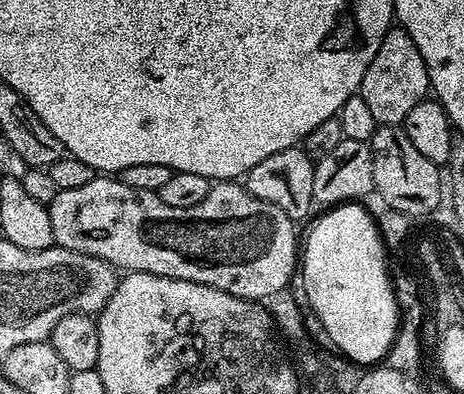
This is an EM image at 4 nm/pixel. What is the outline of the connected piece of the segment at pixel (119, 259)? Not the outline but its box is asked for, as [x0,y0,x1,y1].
[47,174,299,302]

